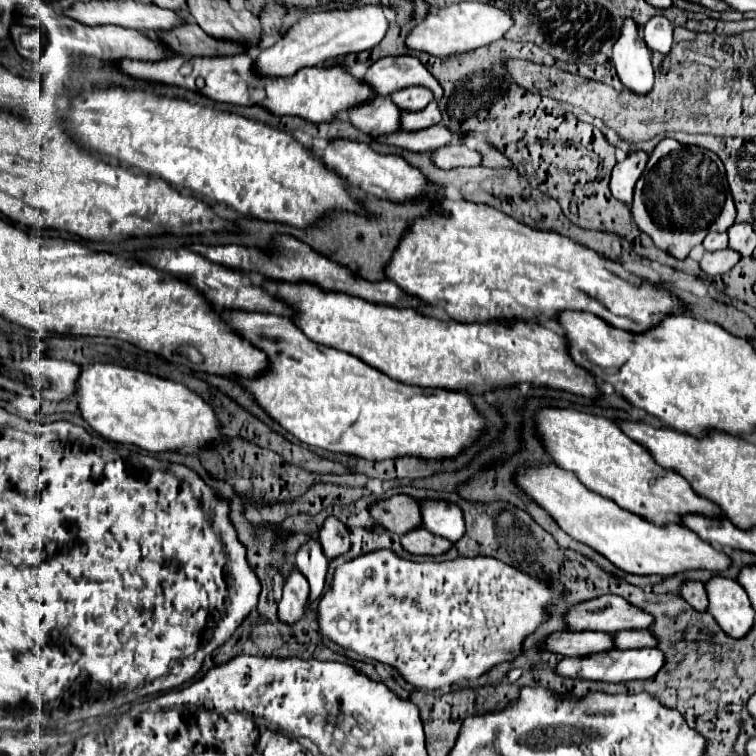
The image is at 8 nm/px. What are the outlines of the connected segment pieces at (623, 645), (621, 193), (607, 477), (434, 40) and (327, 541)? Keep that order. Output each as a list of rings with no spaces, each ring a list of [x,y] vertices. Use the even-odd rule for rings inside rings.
[[[623,630],[613,636],[615,650],[629,650],[629,648],[653,648],[655,636],[649,630]]]
[[[633,152],[623,162],[615,164],[613,174],[611,174],[611,194],[617,200],[621,200],[625,204],[631,204],[635,182],[639,180],[647,160],[649,160],[649,154]]]
[[[545,408],[537,416],[537,428],[549,454],[563,470],[573,472],[593,492],[617,502],[621,508],[639,514],[641,518],[647,518],[649,522],[655,522],[655,526],[683,526],[683,516],[687,514],[725,518],[723,510],[715,502],[699,496],[677,472],[655,464],[647,448],[633,442],[607,418],[577,410]]]
[[[461,2],[461,4],[453,4],[449,8],[443,8],[435,14],[429,14],[421,24],[417,24],[409,32],[409,36],[405,38],[405,46],[409,50],[427,52],[437,58],[449,58],[455,54],[477,50],[481,46],[487,46],[487,44],[503,38],[511,26],[513,26],[513,20],[507,18],[507,14],[503,10],[497,10],[497,8],[481,4],[481,2]]]
[[[329,516],[319,530],[319,544],[327,558],[339,558],[351,550],[351,534],[337,516]]]

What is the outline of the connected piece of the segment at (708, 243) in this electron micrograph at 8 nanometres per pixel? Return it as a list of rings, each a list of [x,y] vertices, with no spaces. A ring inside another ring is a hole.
[[[711,232],[707,234],[707,238],[703,240],[703,248],[709,250],[709,252],[717,252],[717,250],[723,250],[727,248],[727,234],[719,234],[719,232]]]

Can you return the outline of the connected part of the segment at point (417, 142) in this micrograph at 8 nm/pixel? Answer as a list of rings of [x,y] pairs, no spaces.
[[[437,124],[425,130],[417,130],[417,132],[403,132],[403,130],[395,130],[395,134],[387,134],[387,138],[375,138],[381,144],[389,144],[389,146],[397,146],[403,150],[411,150],[411,152],[431,152],[439,146],[445,146],[453,140],[463,138],[461,134],[453,134],[451,130],[447,130],[445,126]]]

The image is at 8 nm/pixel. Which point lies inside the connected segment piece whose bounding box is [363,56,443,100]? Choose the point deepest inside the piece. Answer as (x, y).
(385, 76)

